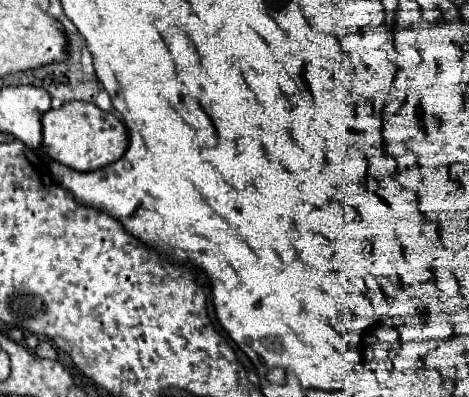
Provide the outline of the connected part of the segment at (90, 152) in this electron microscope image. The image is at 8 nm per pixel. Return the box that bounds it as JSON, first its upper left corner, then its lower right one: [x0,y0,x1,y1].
[42,102,128,172]

